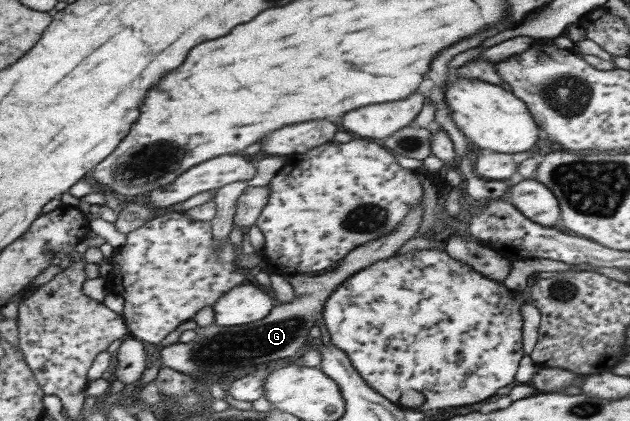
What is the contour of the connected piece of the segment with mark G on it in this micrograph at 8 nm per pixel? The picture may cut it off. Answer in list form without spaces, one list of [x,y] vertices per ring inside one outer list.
[[[416,204],[409,209],[409,212],[406,214],[404,220],[401,221],[399,228],[386,234],[385,236],[380,236],[377,240],[373,242],[367,242],[359,248],[353,248],[347,256],[344,256],[341,259],[341,264],[336,264],[331,269],[331,272],[327,274],[321,274],[321,276],[307,276],[304,273],[288,275],[284,273],[282,276],[293,289],[293,298],[284,302],[283,304],[277,303],[269,311],[269,314],[266,314],[261,320],[249,322],[249,324],[244,325],[235,325],[235,326],[217,326],[216,324],[211,323],[204,327],[196,327],[194,329],[195,339],[187,343],[173,343],[172,345],[167,345],[161,350],[161,366],[171,368],[172,370],[177,370],[181,374],[192,376],[203,376],[203,374],[219,374],[219,350],[221,350],[221,366],[241,366],[241,368],[247,368],[247,366],[255,366],[255,364],[265,364],[267,360],[277,360],[277,362],[283,360],[289,360],[290,357],[296,355],[296,351],[300,350],[301,347],[305,345],[305,341],[309,338],[307,335],[310,328],[318,325],[321,322],[322,318],[322,308],[324,302],[327,300],[327,297],[343,282],[347,280],[347,276],[355,274],[357,270],[377,262],[377,260],[384,260],[390,256],[395,255],[397,249],[400,246],[403,246],[409,238],[415,236],[417,228],[421,222],[421,214],[423,214],[423,205]]]

